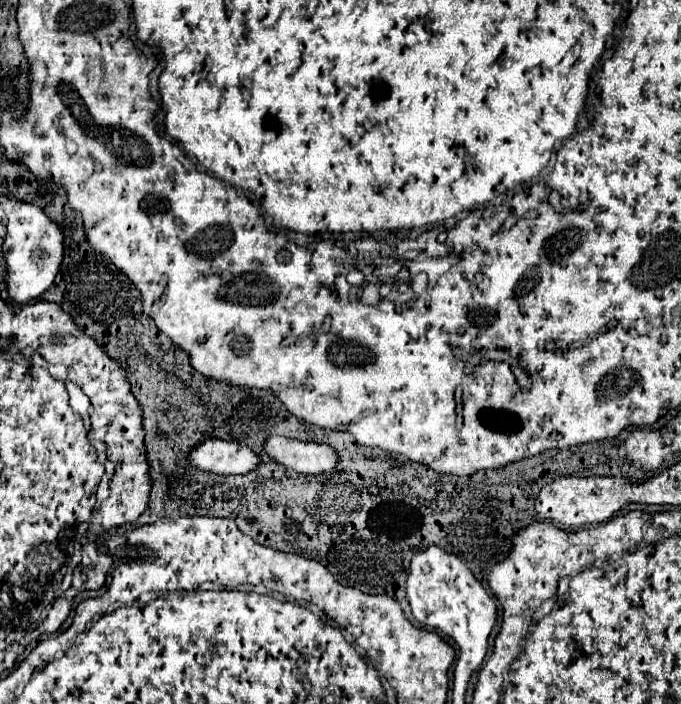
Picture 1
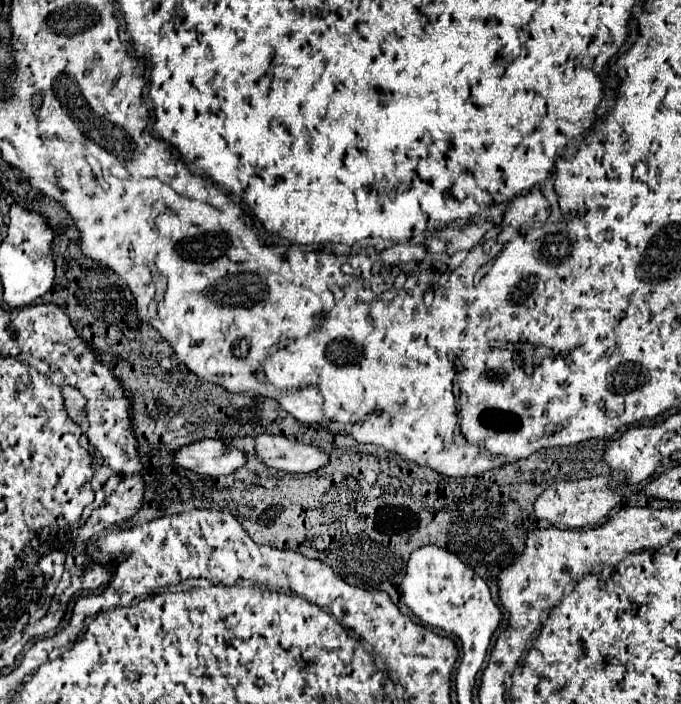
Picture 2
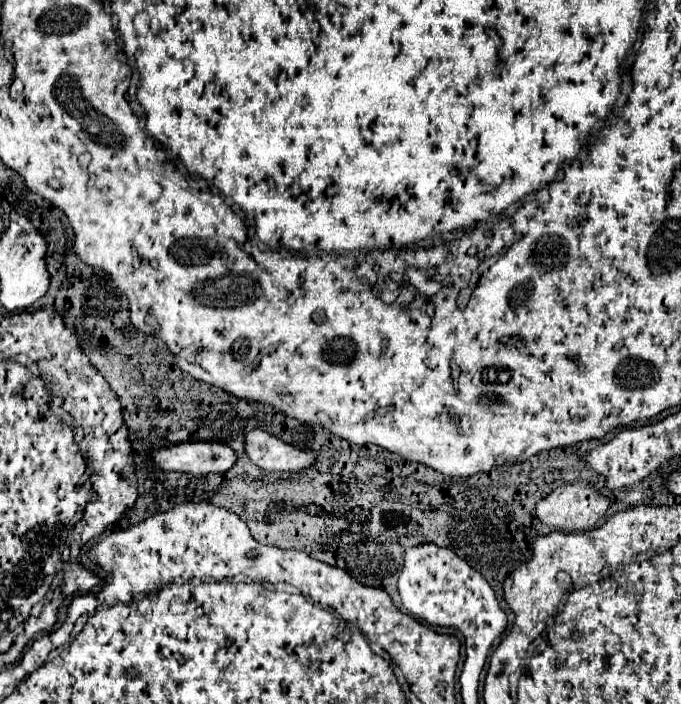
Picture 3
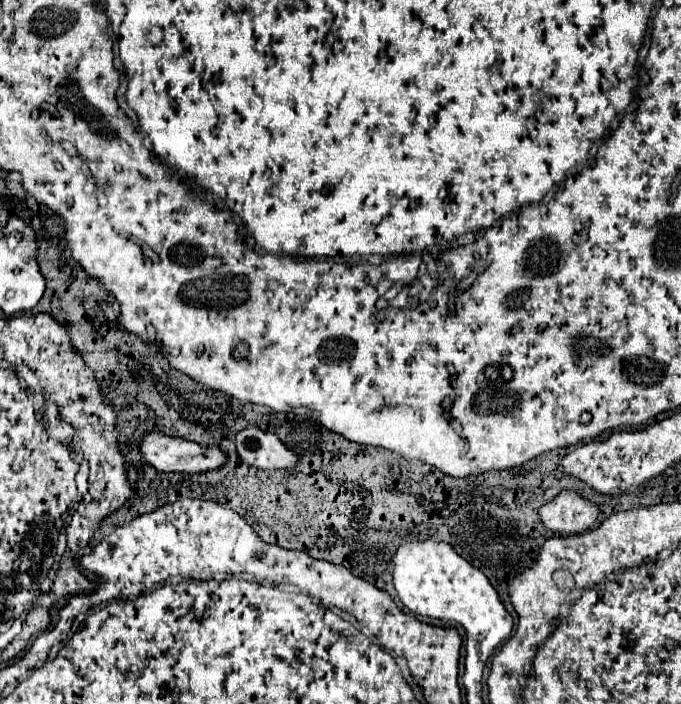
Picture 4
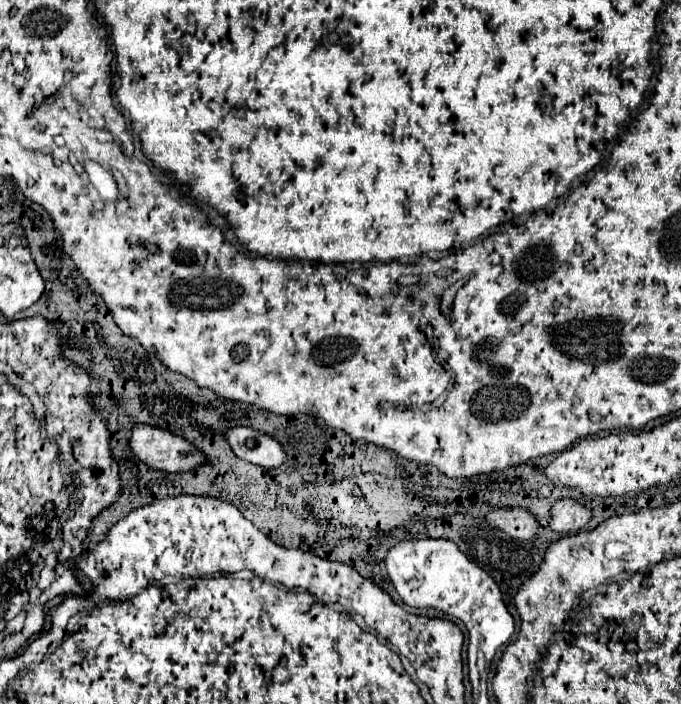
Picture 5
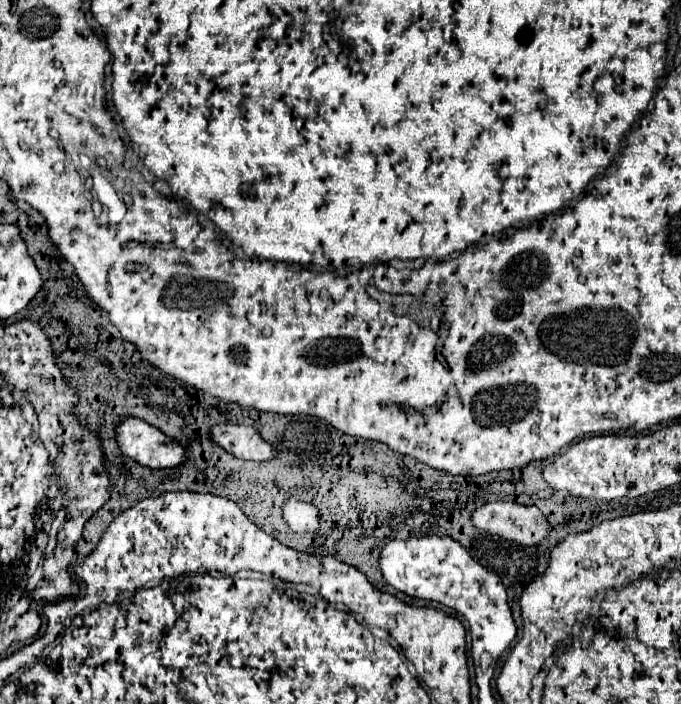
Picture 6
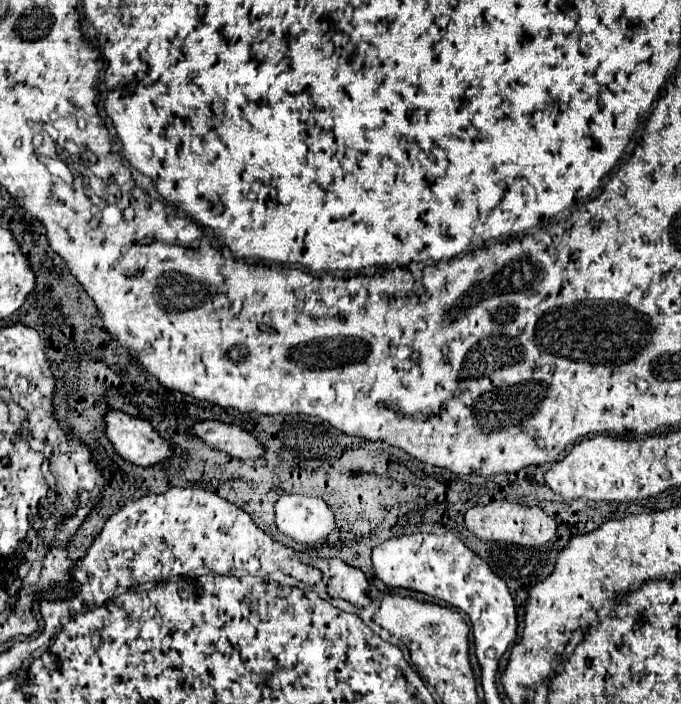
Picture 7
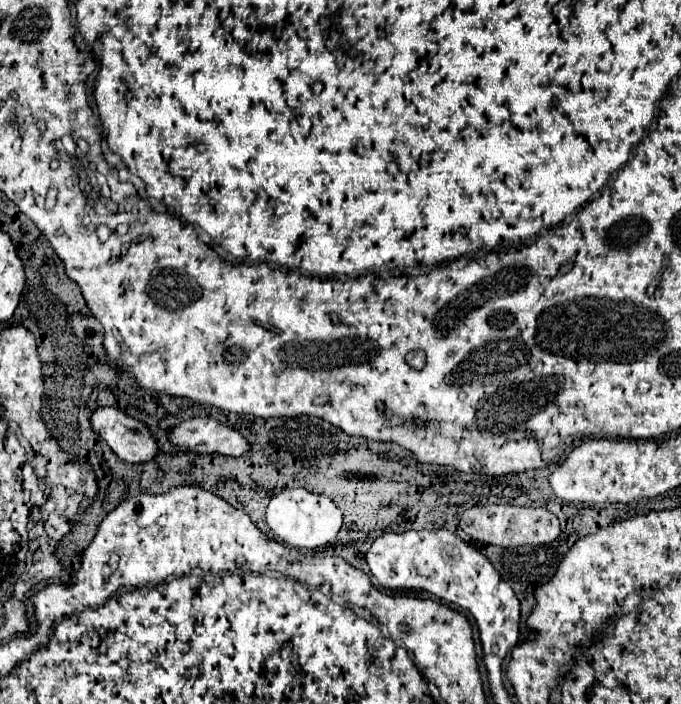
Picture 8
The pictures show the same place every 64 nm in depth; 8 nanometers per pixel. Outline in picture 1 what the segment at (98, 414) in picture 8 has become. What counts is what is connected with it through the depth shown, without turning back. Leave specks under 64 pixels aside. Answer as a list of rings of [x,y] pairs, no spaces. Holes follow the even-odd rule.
[[[208,438],[190,452],[190,462],[206,472],[228,476],[228,474],[248,474],[256,470],[262,462],[270,460],[268,456],[262,458],[262,454],[256,454],[246,444]]]

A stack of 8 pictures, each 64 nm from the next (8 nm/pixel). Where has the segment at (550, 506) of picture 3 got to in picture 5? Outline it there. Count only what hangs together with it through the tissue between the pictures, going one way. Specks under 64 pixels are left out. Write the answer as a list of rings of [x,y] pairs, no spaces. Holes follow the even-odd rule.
[[[560,498],[550,508],[550,528],[554,532],[582,530],[592,518],[592,512],[572,498]]]

